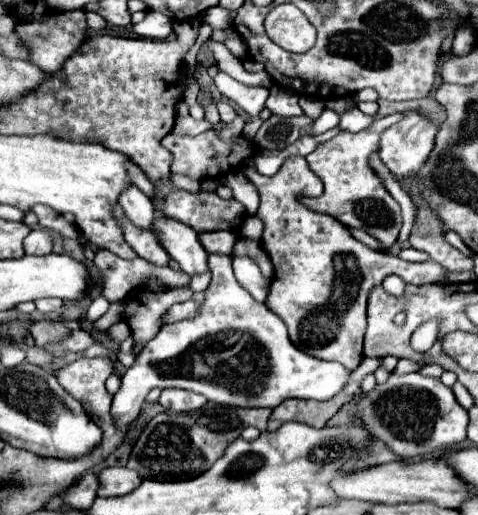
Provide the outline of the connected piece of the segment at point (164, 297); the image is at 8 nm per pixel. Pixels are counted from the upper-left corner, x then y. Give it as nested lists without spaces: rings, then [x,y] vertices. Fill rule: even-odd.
[[[146,281],[126,297],[126,323],[132,329],[134,341],[150,341],[162,327],[162,315],[174,303],[182,303],[192,299],[192,291],[170,289],[160,285],[158,281]]]

